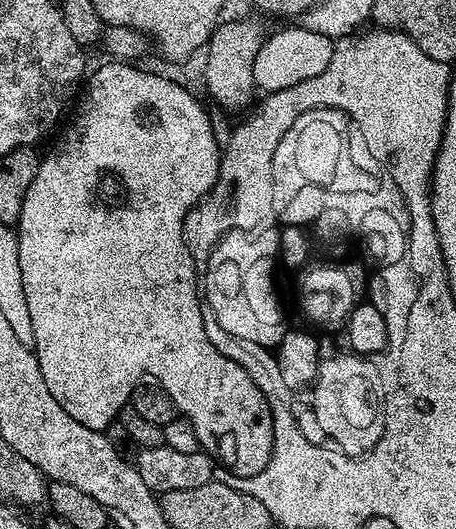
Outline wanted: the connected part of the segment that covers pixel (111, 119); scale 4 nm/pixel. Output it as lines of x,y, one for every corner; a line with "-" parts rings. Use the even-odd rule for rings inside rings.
131,61
105,62
105,66
100,66
93,72
92,79
91,74
87,79
88,87
84,90
80,111
68,130
65,150
56,150
48,155
45,153
41,157
34,184
30,184
26,200
22,200
18,223
18,268
22,268
22,288
26,291
26,308
30,308
30,320
34,328
32,346
42,368
42,380
46,380
46,388
50,388
50,396
54,396
54,400
58,400
58,404
62,404
62,408
66,408
66,412
70,412
70,416
78,420
78,424
86,424
86,428
104,432
109,429
107,426
111,422
115,423
119,419
121,410
129,405
138,380
147,376
170,395
177,411
190,424
194,424
194,432
198,432
203,453
223,469
229,470
237,479
254,478
262,468
260,422
267,423
272,417
268,395
258,388
258,384
254,384
253,375
248,374
242,364
234,364
230,356
222,356
222,352
218,352
218,348
210,344
210,336
206,336
206,328
202,328
202,290
198,285
198,278
196,282
198,263
192,259
186,237
186,219
204,201
205,196
217,189
220,180
221,143
216,143
216,134
212,131
212,122
208,119
203,104
186,87
179,86
160,74
139,70
139,65

